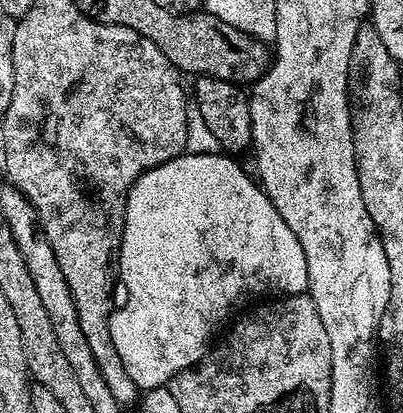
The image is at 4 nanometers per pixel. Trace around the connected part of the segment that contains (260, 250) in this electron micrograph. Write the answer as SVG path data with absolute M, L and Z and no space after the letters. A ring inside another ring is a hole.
M185 151L158 166L148 168L130 186L126 198L124 229L118 253L118 280L119 283L120 280L124 283L124 292L128 297L125 298L124 305L121 308L119 305L108 317L108 325L110 326L110 338L114 342L114 350L118 350L118 358L122 358L122 366L126 366L126 374L130 374L130 378L134 378L137 389L163 388L179 372L197 364L210 350L210 345L213 343L212 335L216 331L219 333L229 323L228 315L235 308L243 309L261 298L299 296L308 292L308 263L306 254L302 254L302 242L298 242L294 230L290 230L290 226L286 226L286 222L282 222L282 214L278 214L278 210L272 205L270 198L259 183L251 175L248 177L232 160L235 159L228 154L204 155ZM194 300L210 300L210 312L196 312L196 326L190 330L192 334L186 334L184 330L180 332L180 328L170 320L182 320L182 308L194 308Z

